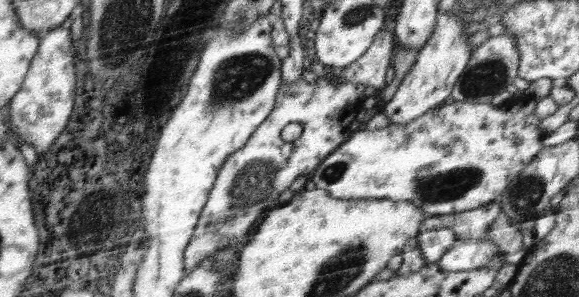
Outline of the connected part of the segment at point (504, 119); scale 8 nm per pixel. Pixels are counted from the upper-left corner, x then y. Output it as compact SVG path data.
M535 99L509 107L486 102L451 101L429 109L409 124L390 123L375 131L358 125L353 127L353 135L314 169L309 179L316 188L326 189L331 197L337 199L411 201L425 210L427 218L466 212L497 200L514 177L521 175L531 160L542 152L541 118L536 110Z

